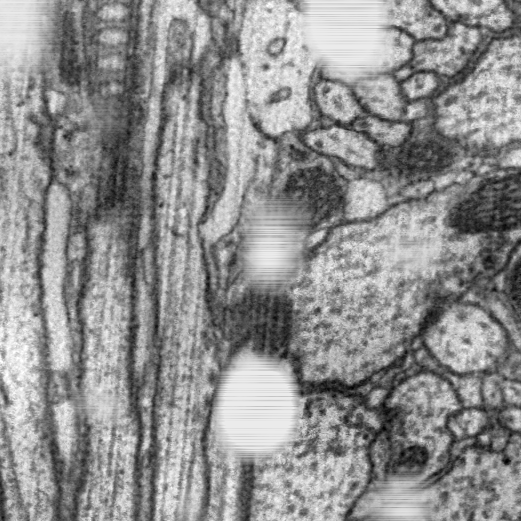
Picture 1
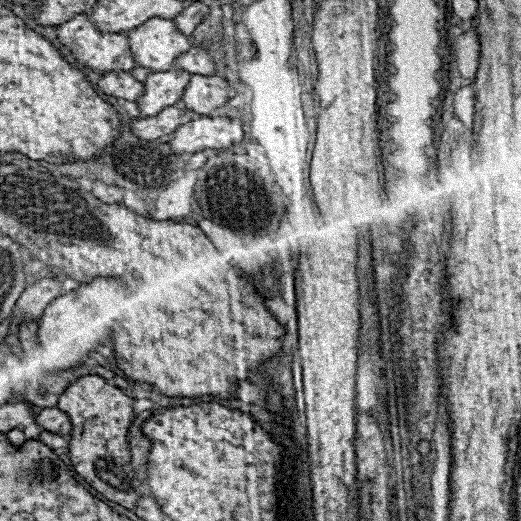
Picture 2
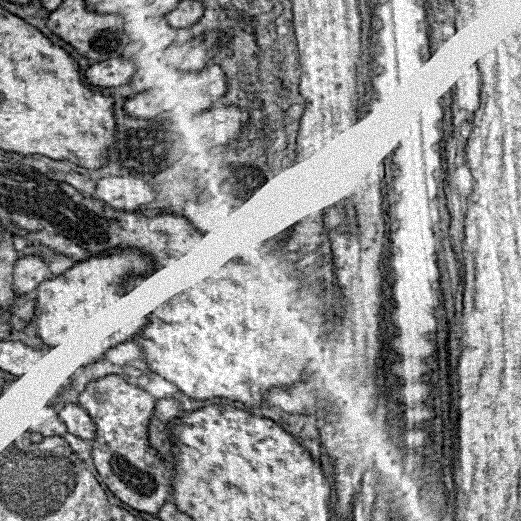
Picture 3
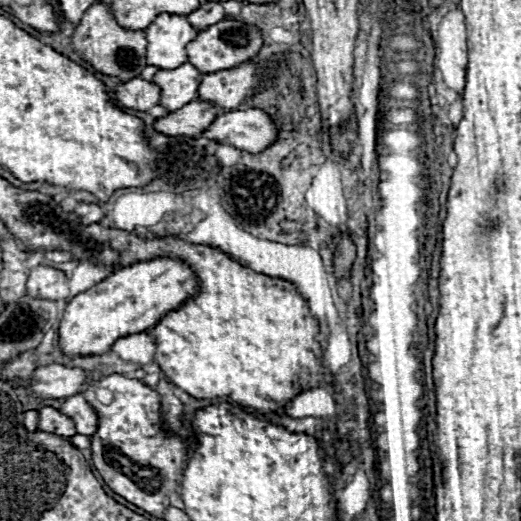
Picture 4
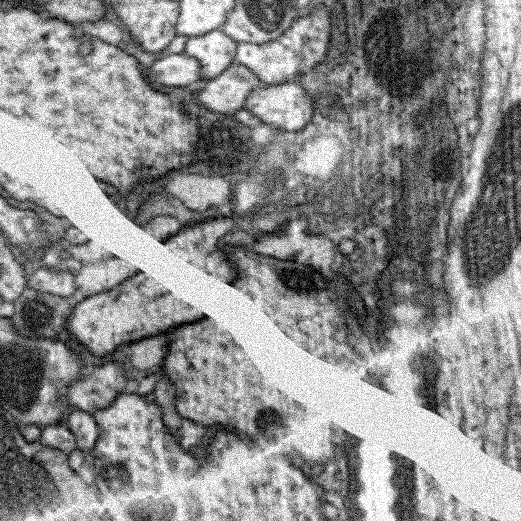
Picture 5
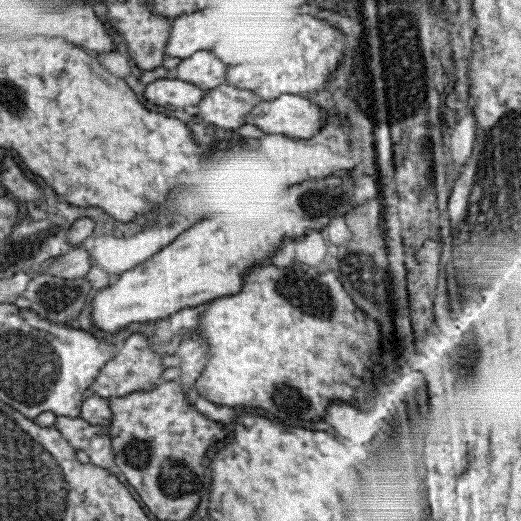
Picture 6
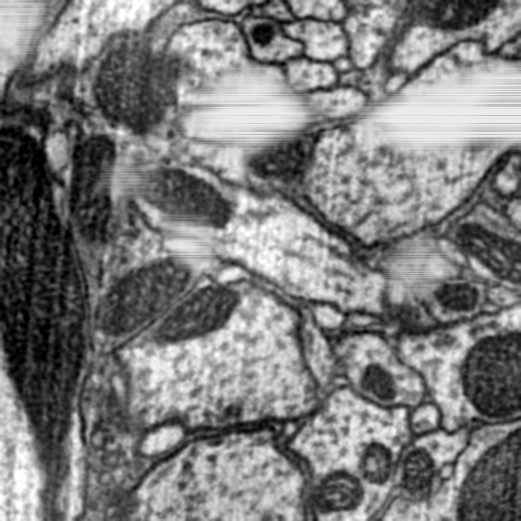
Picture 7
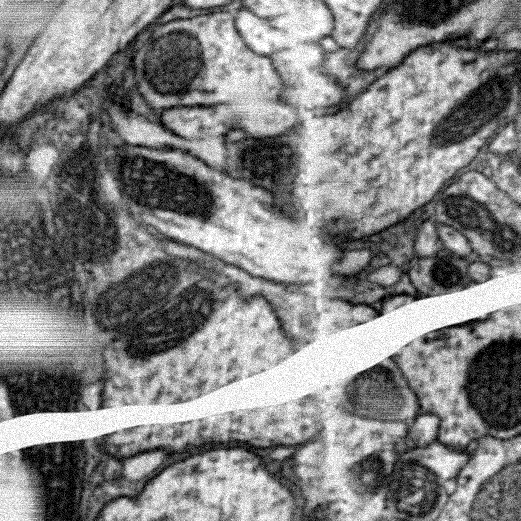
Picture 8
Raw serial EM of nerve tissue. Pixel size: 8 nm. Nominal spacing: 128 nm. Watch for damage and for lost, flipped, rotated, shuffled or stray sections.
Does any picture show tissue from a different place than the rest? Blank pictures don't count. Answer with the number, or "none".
none

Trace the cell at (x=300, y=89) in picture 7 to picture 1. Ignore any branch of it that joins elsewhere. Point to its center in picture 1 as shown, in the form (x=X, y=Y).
(x=381, y=96)

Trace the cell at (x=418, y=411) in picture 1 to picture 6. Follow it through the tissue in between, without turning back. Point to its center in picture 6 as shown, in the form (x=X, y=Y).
(x=151, y=432)

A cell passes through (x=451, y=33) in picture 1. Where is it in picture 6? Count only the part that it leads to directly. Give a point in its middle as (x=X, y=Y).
(x=145, y=33)

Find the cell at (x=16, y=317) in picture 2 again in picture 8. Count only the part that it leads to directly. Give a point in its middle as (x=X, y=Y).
(x=427, y=245)

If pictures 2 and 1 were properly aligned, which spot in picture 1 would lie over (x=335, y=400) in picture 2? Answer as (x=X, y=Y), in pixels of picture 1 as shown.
(x=176, y=396)

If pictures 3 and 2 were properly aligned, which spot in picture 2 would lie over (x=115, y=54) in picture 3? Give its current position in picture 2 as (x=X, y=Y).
(x=138, y=71)

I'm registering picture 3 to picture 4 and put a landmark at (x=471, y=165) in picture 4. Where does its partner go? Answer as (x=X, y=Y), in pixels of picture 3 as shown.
(x=482, y=181)

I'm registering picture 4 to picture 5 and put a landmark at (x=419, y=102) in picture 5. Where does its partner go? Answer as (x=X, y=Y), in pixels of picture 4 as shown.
(x=402, y=121)

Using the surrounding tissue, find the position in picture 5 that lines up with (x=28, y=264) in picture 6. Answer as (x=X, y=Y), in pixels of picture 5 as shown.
(x=22, y=278)

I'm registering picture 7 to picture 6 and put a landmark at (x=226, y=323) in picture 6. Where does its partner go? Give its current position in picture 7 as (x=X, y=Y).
(x=299, y=329)

